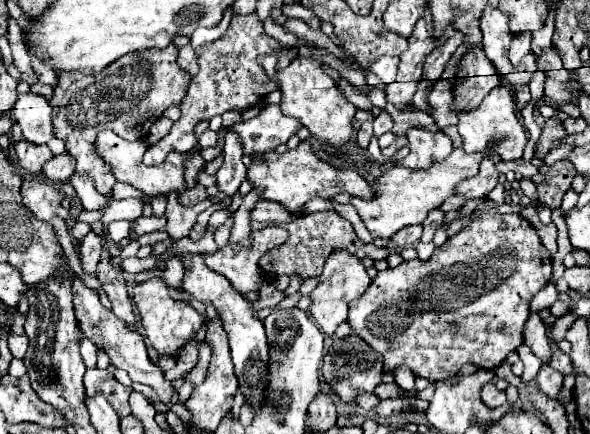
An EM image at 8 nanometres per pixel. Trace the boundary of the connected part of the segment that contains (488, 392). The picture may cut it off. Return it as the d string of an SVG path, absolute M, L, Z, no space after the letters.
M489 382L482 387L482 391L480 391L480 397L482 397L482 401L484 401L484 405L488 405L490 409L496 409L496 407L500 407L500 405L504 405L506 403L506 391L502 391L502 389L498 389L494 383Z

